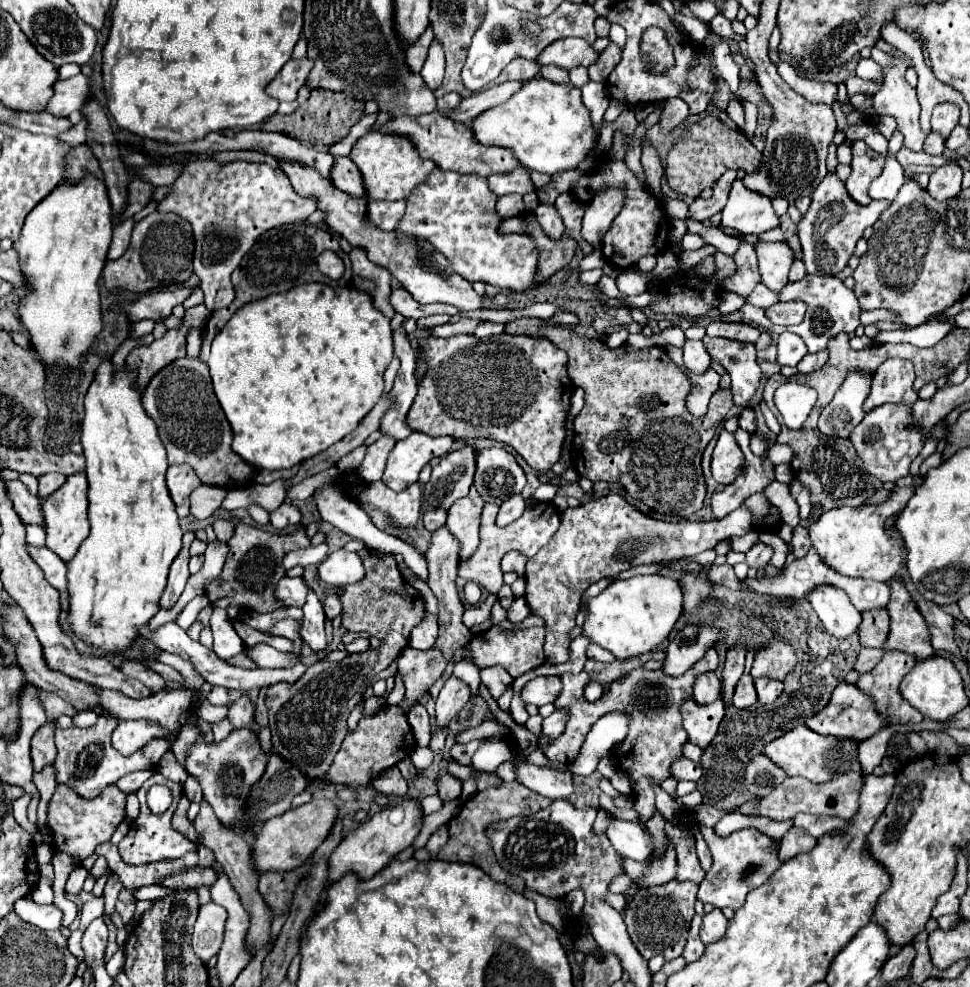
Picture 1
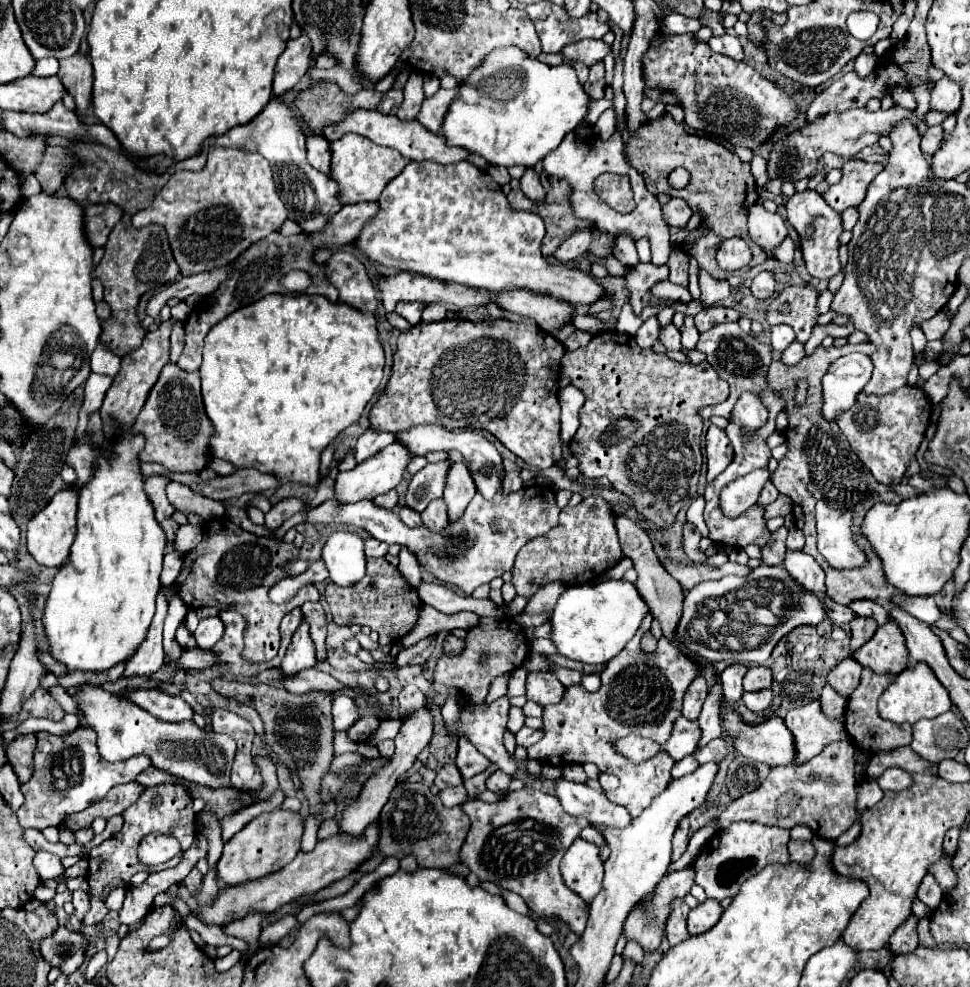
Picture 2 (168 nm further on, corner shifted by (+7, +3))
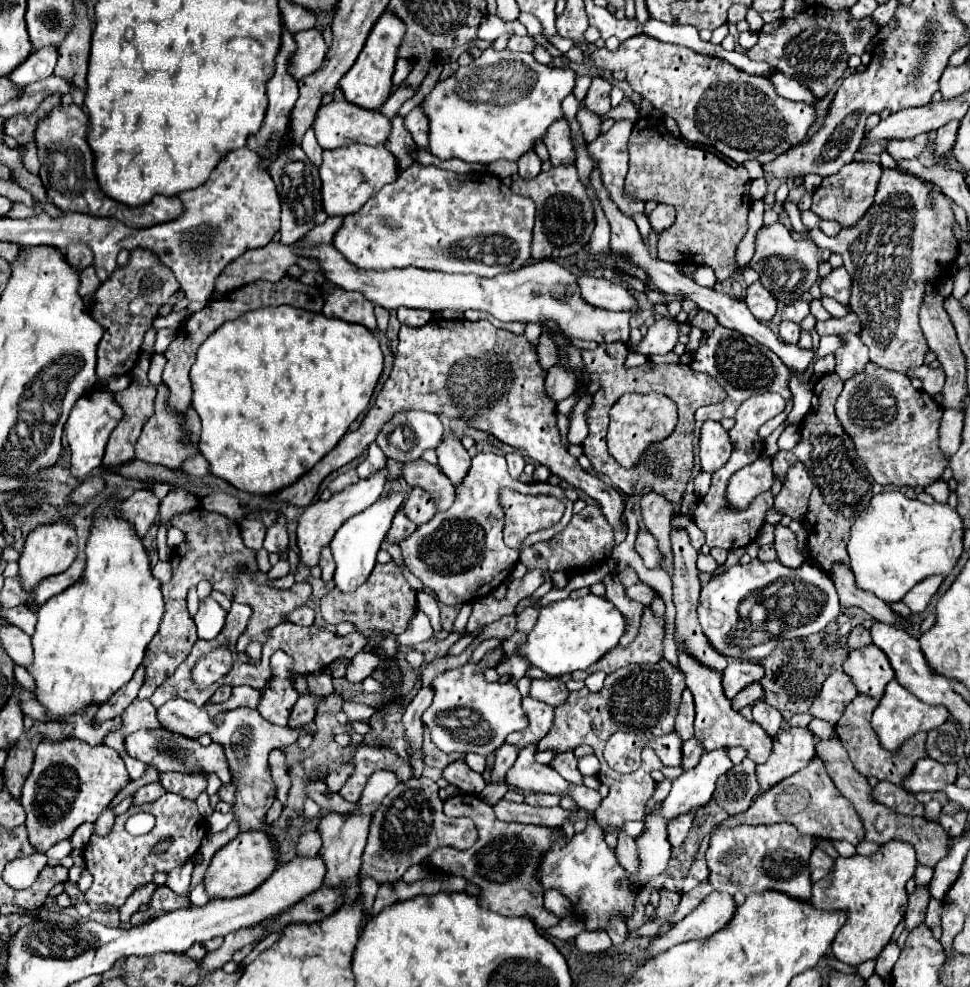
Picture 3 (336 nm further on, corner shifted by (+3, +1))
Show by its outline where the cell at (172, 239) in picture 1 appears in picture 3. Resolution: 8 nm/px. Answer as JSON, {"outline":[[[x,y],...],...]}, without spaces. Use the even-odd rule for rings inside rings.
{"outline":[[[143,248],[133,250],[129,266],[115,268],[115,272],[95,290],[93,306],[89,314],[105,330],[97,348],[97,378],[99,380],[123,376],[133,370],[141,354],[133,350],[141,350],[143,336],[153,326],[153,320],[157,318],[159,308],[167,304],[169,298],[177,290],[179,290],[179,284],[173,272],[169,272],[169,268],[165,268],[157,260],[157,256],[153,256],[149,250],[143,250]]]}

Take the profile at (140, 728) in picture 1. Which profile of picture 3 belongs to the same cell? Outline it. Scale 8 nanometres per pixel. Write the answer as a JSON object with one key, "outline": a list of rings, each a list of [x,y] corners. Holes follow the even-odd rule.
{"outline":[[[165,728],[161,730],[139,730],[139,732],[133,732],[125,738],[125,746],[127,746],[127,752],[131,758],[137,758],[145,764],[153,764],[159,772],[215,772],[223,784],[229,784],[229,768],[225,764],[225,754],[223,754],[223,748],[219,744],[209,744],[209,746],[201,746],[197,740],[191,740],[191,738],[185,738],[181,734],[173,734],[173,732],[167,732]]]}

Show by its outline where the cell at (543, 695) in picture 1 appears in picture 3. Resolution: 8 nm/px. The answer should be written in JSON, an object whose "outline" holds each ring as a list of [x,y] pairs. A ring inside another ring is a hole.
{"outline":[[[541,678],[541,680],[531,682],[529,696],[535,698],[535,700],[541,700],[545,704],[557,706],[565,700],[565,696],[569,696],[569,692],[567,692],[567,686],[565,686],[563,680],[559,680],[559,678]]]}

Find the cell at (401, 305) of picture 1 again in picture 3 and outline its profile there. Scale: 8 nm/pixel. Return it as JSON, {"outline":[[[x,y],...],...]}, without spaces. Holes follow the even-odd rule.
{"outline":[[[397,308],[397,318],[405,326],[425,326],[433,320],[433,312],[413,310],[413,308]]]}

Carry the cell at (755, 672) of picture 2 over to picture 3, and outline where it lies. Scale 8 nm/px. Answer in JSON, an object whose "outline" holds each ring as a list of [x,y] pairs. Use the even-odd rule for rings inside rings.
{"outline":[[[749,684],[749,688],[741,690],[741,692],[731,700],[731,702],[733,702],[733,710],[737,710],[737,712],[739,712],[741,708],[745,708],[745,706],[749,706],[749,704],[757,702],[761,694],[763,694],[761,684]]]}

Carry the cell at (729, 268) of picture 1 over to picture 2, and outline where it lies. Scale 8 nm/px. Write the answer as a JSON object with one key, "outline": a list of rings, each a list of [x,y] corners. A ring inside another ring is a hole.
{"outline":[[[743,238],[725,240],[721,250],[717,252],[719,268],[725,272],[735,272],[751,262],[751,250]]]}

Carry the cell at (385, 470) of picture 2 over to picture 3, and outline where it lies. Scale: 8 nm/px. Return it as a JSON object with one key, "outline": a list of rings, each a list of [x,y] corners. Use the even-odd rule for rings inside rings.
{"outline":[[[383,468],[381,472],[375,472],[369,480],[359,480],[357,484],[345,488],[343,492],[333,494],[327,502],[319,500],[319,502],[307,506],[305,512],[303,512],[301,518],[299,518],[299,524],[297,524],[299,566],[307,566],[307,568],[317,566],[317,562],[319,562],[319,554],[321,554],[321,548],[327,546],[327,544],[331,542],[331,538],[335,536],[335,532],[341,528],[341,524],[343,524],[349,516],[355,516],[357,512],[363,512],[367,506],[371,506],[371,504],[383,494],[383,484],[385,484],[387,478],[389,478],[389,474],[387,474],[387,470]]]}

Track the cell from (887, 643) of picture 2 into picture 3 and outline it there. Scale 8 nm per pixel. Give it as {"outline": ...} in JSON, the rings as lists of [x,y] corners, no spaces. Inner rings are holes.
{"outline":[[[875,644],[861,650],[849,650],[847,660],[843,662],[843,672],[853,680],[859,694],[877,700],[883,696],[885,686],[893,680],[889,660],[885,660],[885,654]]]}

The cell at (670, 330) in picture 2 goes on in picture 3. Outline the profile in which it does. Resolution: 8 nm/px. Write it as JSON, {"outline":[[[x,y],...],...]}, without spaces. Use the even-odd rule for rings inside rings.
{"outline":[[[657,318],[657,322],[653,326],[649,326],[649,330],[641,338],[641,342],[639,344],[627,342],[627,348],[629,348],[629,352],[639,352],[645,356],[667,354],[677,344],[677,338],[679,338],[677,324],[667,318]]]}

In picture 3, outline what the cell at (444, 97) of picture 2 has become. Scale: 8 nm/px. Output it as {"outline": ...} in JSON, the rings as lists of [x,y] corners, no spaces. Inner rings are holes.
{"outline":[[[413,108],[403,118],[403,126],[413,136],[413,142],[417,144],[417,148],[427,148],[427,140],[429,140],[427,128],[429,128],[429,122],[425,120],[425,114],[421,112],[421,108]]]}

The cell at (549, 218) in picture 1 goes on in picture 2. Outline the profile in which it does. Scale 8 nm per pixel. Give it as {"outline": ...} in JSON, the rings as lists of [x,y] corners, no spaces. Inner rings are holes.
{"outline":[[[527,168],[525,176],[521,178],[521,190],[523,190],[523,194],[525,194],[531,202],[535,202],[535,204],[545,204],[545,190],[543,190],[541,180],[539,180],[539,176],[535,174],[533,168]]]}

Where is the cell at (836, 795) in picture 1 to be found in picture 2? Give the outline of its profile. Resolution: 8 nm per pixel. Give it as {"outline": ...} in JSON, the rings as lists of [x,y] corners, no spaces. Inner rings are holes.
{"outline":[[[833,742],[825,746],[821,754],[809,762],[797,766],[773,768],[761,788],[733,800],[719,814],[719,828],[725,828],[739,820],[793,828],[795,824],[809,826],[817,836],[835,840],[855,820],[855,796],[857,796],[857,774],[855,774],[855,746],[853,742]]]}

